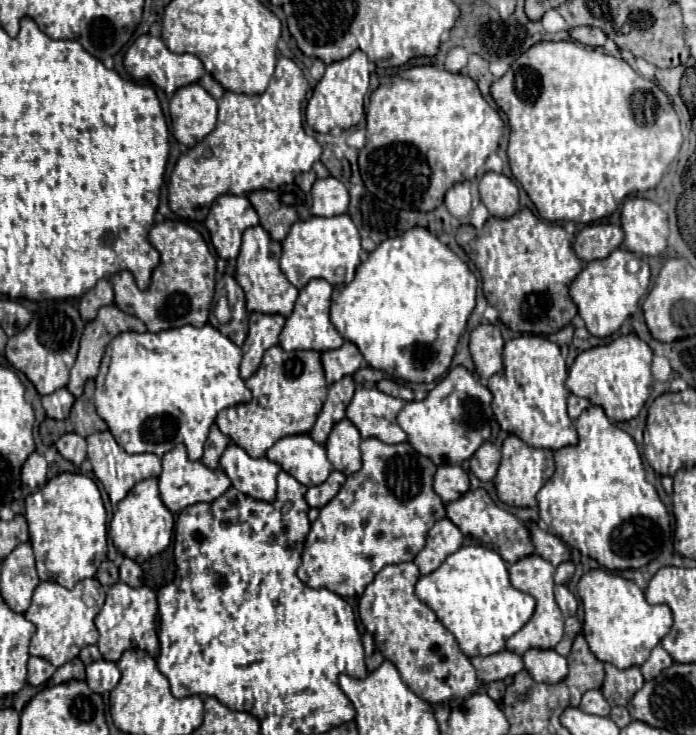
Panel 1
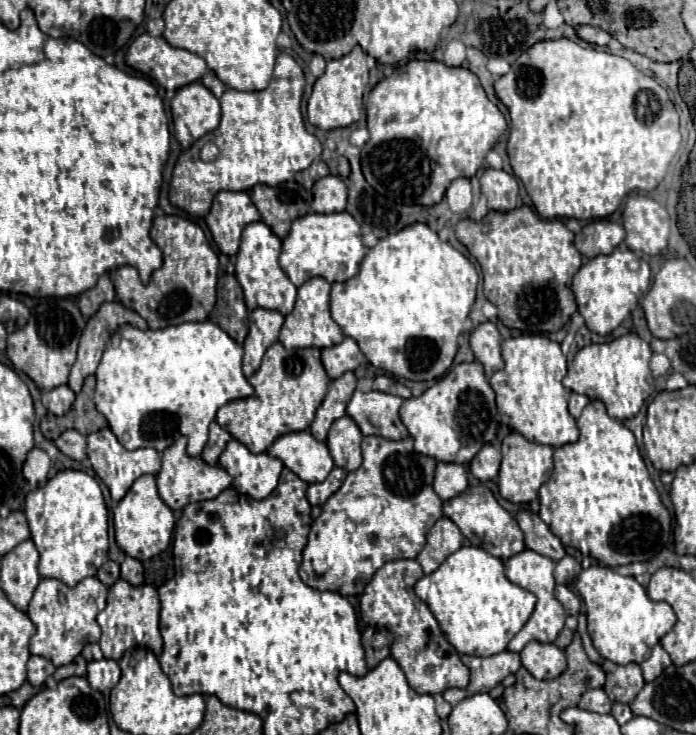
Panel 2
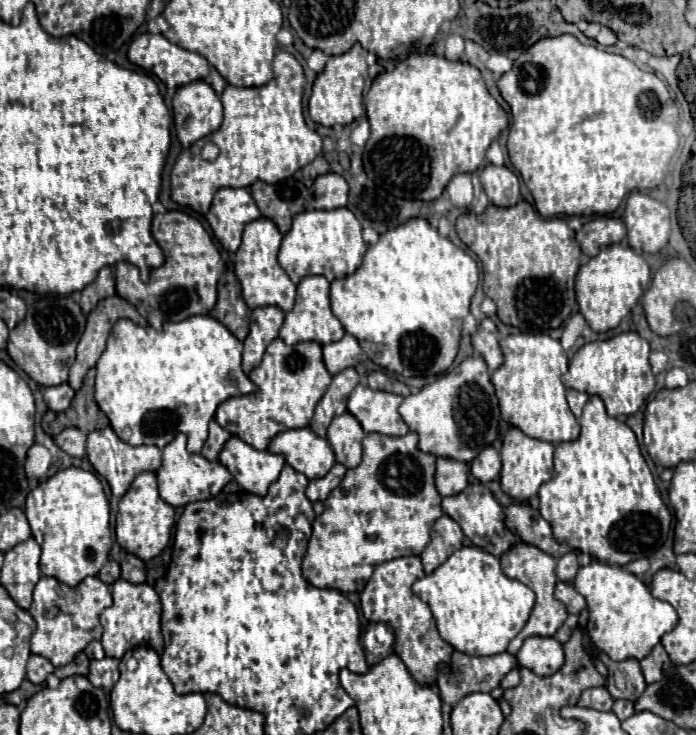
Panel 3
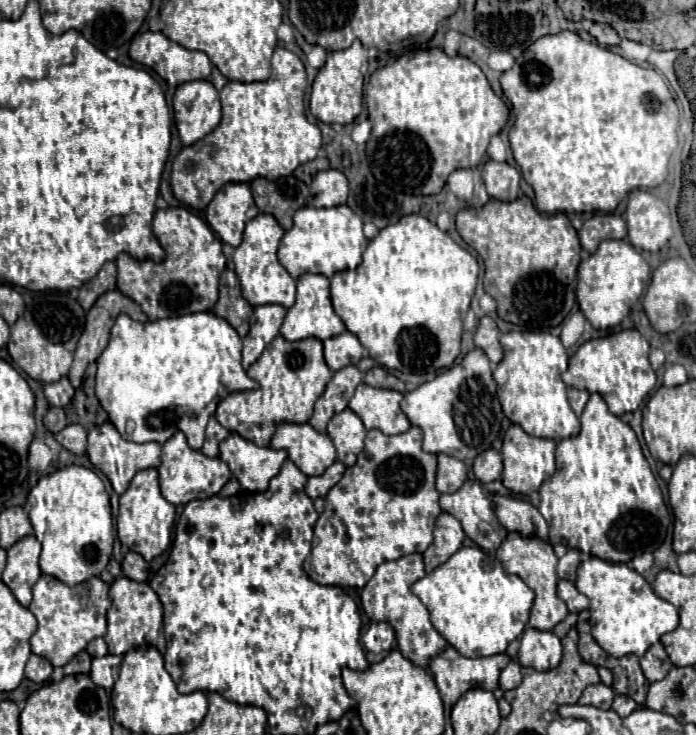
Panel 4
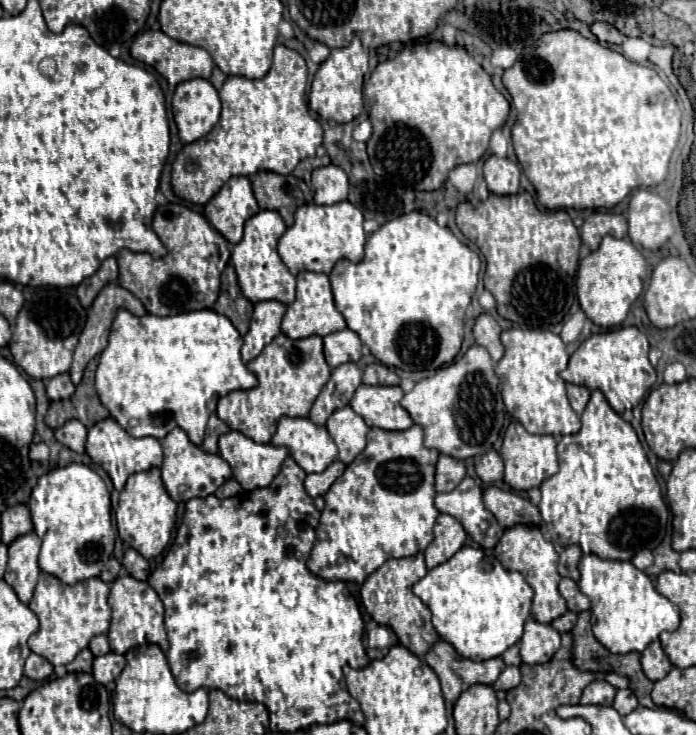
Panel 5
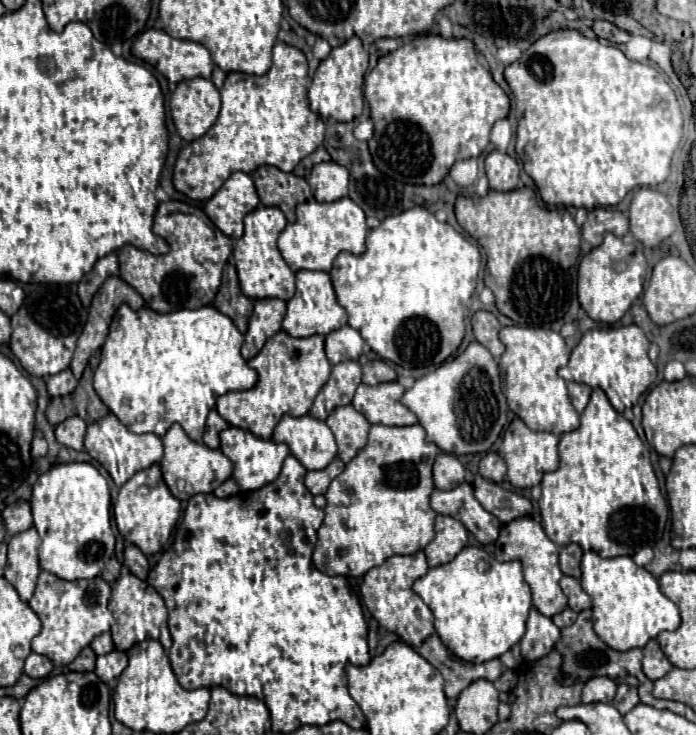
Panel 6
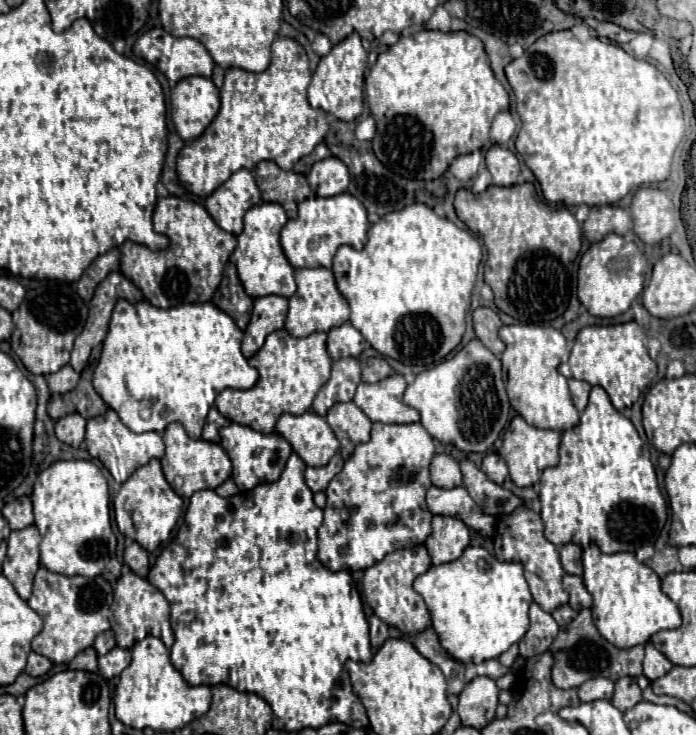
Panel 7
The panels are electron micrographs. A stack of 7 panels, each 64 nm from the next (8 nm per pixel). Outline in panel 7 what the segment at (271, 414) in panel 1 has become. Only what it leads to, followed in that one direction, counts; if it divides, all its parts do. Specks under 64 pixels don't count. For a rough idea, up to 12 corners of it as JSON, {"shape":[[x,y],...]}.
{"shape":[[272,332],[250,358],[260,378],[216,408],[272,432],[304,414],[330,376],[326,334]]}

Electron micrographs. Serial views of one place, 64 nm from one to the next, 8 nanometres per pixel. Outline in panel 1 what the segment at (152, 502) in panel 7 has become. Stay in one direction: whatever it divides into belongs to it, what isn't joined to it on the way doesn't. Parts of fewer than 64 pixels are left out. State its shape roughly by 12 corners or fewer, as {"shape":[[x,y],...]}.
{"shape":[[156,478],[140,480],[110,522],[114,546],[142,564],[172,540]]}

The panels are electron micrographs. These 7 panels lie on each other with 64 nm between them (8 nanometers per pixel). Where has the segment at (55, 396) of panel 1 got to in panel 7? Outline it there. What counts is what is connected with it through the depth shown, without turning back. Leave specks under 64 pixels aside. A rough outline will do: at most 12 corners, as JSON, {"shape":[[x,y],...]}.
{"shape":[[70,364],[46,376],[52,394],[64,394],[78,384],[80,374]]}

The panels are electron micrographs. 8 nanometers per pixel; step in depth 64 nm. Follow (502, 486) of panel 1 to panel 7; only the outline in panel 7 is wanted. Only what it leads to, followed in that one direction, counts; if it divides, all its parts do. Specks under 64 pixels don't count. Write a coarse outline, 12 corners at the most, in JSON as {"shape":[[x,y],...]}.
{"shape":[[514,416],[498,454],[516,486],[558,464],[556,430]]}

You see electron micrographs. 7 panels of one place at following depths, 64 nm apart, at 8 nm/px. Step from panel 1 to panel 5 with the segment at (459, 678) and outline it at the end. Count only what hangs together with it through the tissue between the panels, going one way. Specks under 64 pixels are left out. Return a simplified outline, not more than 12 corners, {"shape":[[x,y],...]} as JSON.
{"shape":[[422,552],[386,560],[364,580],[366,612],[418,656],[438,640],[412,592]]}

